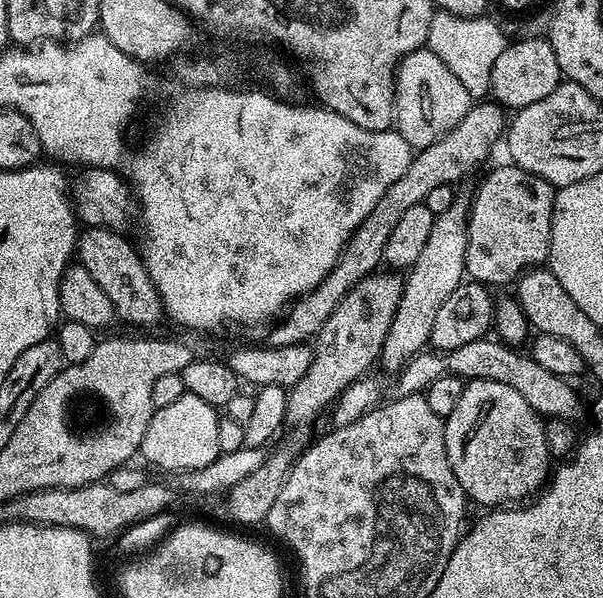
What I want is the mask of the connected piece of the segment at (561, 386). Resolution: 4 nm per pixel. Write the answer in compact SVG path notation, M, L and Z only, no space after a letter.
M494 336L477 338L472 344L463 344L460 348L452 348L445 352L435 352L427 348L417 354L402 370L397 371L399 395L422 394L427 386L440 380L445 374L454 374L463 380L496 380L500 384L508 384L515 392L520 392L524 400L543 419L559 418L565 422L577 423L582 414L582 402L573 390L571 383L564 378L558 378L548 368L536 364L536 360L529 353L513 346Z

